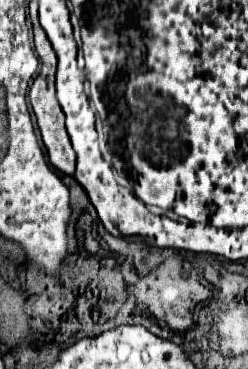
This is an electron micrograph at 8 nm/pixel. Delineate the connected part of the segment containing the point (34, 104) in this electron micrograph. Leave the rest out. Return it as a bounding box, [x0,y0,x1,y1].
[29,17,75,175]

